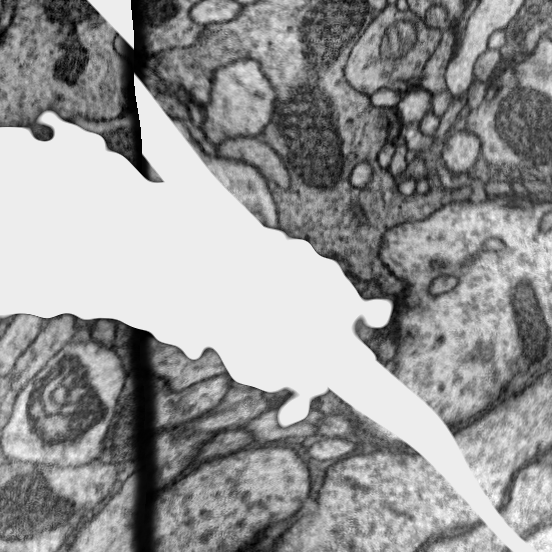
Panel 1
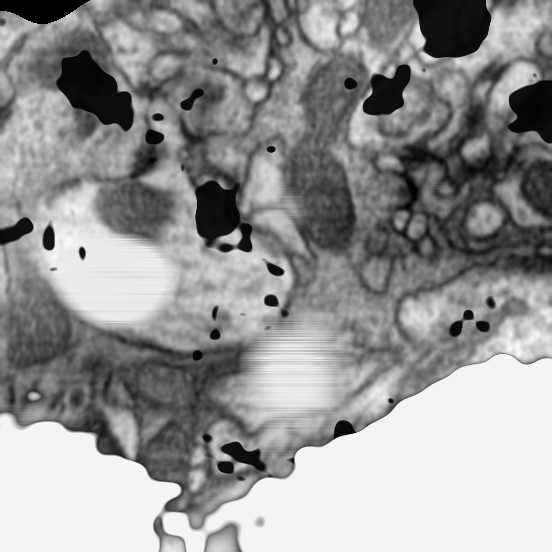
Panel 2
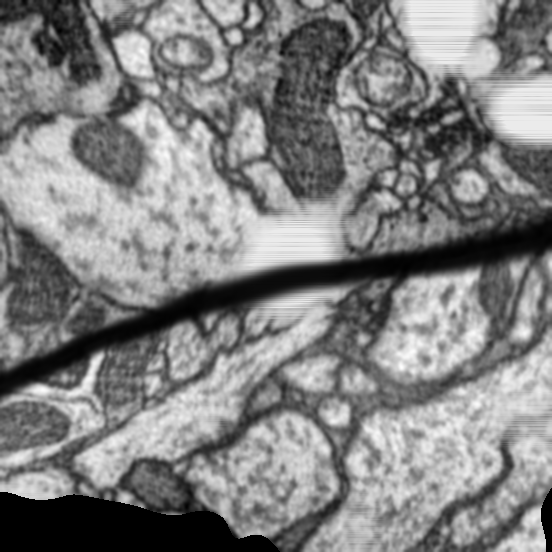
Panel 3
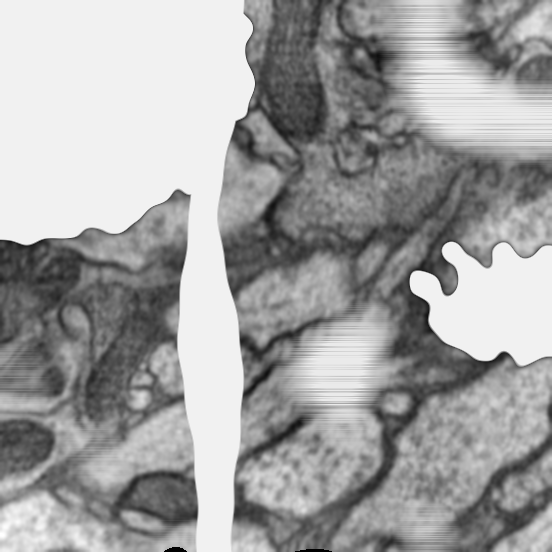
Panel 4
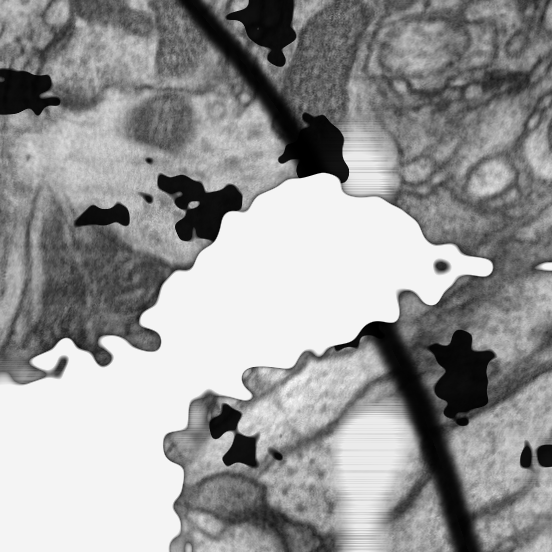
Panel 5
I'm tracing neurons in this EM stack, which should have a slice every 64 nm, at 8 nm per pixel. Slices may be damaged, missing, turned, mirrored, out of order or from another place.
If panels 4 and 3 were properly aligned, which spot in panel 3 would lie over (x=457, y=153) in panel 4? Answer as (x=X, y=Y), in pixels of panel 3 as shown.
(x=470, y=220)

